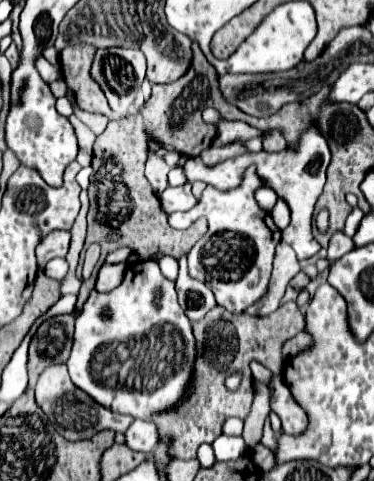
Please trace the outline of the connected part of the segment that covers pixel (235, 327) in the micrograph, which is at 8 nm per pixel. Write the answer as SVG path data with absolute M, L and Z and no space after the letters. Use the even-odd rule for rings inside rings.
M296 302L282 304L274 314L266 318L256 318L246 312L232 314L220 306L212 308L202 320L192 322L194 338L198 344L198 360L194 362L196 378L190 382L190 392L186 394L186 400L178 408L170 408L170 412L158 412L154 416L154 424L158 428L159 441L168 438L170 440L170 456L180 460L196 458L196 450L200 444L208 442L212 444L220 432L226 418L236 416L244 420L250 412L254 388L252 388L252 372L248 368L250 360L258 360L266 368L280 372L284 358L282 358L282 346L294 338L304 328L302 312L298 310ZM230 374L242 374L242 382L238 390L228 390L224 386L224 380ZM186 408L192 408L192 414L186 414ZM180 430L180 436L172 436L172 432Z

